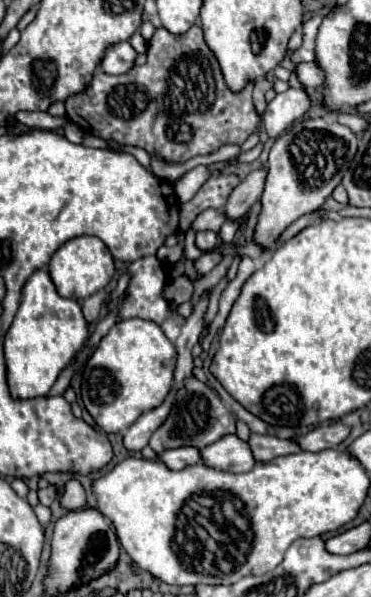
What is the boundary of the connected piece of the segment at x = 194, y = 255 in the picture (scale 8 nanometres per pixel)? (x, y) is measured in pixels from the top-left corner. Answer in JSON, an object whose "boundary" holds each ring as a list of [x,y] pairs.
{"boundary":[[[187,230],[187,236],[185,236],[185,248],[183,248],[183,258],[187,260],[197,260],[201,258],[205,252],[197,250],[197,244],[195,244],[195,230]]]}

